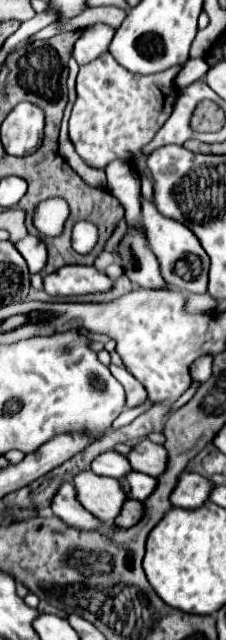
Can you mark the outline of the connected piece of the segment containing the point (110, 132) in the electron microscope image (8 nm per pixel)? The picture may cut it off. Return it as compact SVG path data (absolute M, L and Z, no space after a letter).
M110 52L86 66L80 66L76 80L78 98L70 116L70 140L74 142L80 158L98 170L106 170L114 160L126 160L134 170L152 180L142 148L152 142L154 134L162 128L162 122L170 118L170 110L174 110L174 102L178 98L174 78L180 68L182 66L174 66L158 74L140 76L120 66Z

